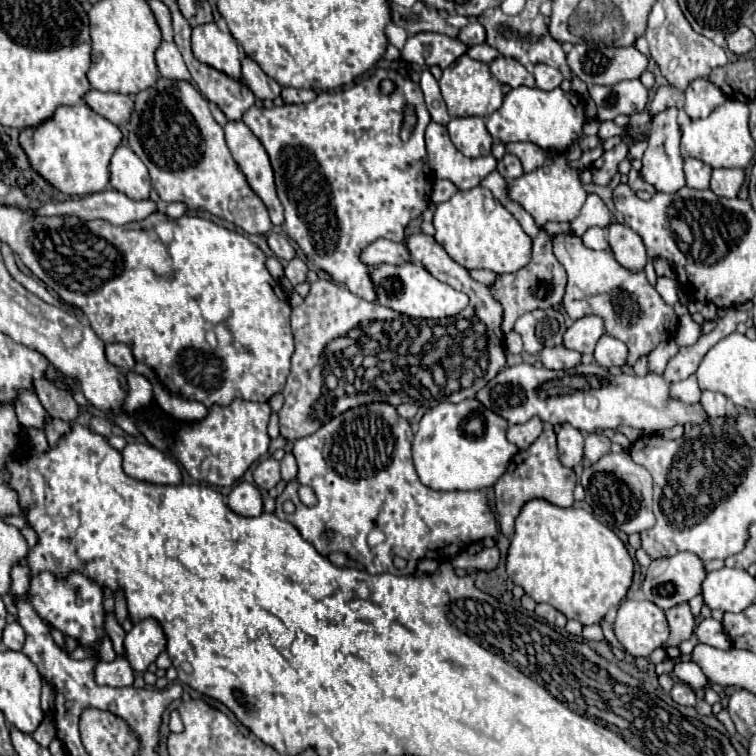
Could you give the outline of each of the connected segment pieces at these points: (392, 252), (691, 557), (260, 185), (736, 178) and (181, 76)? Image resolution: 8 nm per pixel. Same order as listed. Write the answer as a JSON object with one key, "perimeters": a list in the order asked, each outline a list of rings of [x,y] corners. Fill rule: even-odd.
{"perimeters":[[[[376,240],[362,252],[362,262],[376,268],[380,264],[406,264],[410,260],[410,252],[404,242],[392,240]]],[[[678,552],[674,556],[658,558],[658,560],[650,562],[646,576],[644,576],[644,582],[642,582],[642,592],[644,592],[646,600],[650,600],[656,606],[668,610],[668,608],[672,608],[680,602],[688,602],[690,598],[700,594],[704,578],[706,578],[704,562],[692,552]]],[[[242,120],[228,122],[224,126],[224,134],[226,134],[226,144],[228,144],[234,160],[238,162],[240,170],[246,174],[250,188],[266,204],[272,224],[280,226],[284,222],[284,214],[282,214],[282,204],[276,196],[274,172],[272,172],[264,146]]],[[[718,168],[712,172],[710,190],[724,198],[736,198],[744,184],[744,170],[740,168]]],[[[162,42],[156,50],[156,64],[164,78],[168,80],[186,80],[190,82],[190,72],[182,60],[180,50],[174,42]]]]}

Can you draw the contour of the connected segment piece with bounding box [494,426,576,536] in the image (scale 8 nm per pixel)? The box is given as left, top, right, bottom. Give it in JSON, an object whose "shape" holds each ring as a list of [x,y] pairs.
{"shape":[[[546,426],[544,432],[538,436],[538,440],[532,446],[516,452],[516,456],[510,460],[508,470],[494,484],[496,514],[500,514],[498,516],[500,532],[504,536],[514,534],[514,520],[516,520],[520,508],[524,506],[524,502],[528,502],[532,498],[544,498],[552,504],[562,506],[562,508],[570,508],[574,502],[574,496],[572,496],[574,486],[576,486],[576,474],[574,474],[574,470],[560,464],[558,452],[556,452],[554,428]]]}

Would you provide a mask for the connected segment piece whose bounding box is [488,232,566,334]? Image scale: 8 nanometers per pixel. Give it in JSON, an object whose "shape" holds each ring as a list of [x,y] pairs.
{"shape":[[[540,232],[534,238],[534,252],[532,252],[532,260],[520,268],[518,272],[512,274],[498,274],[498,280],[494,280],[494,284],[488,286],[492,296],[500,302],[504,314],[502,314],[502,332],[510,332],[516,318],[532,312],[532,310],[546,310],[546,308],[554,308],[556,304],[562,302],[564,298],[564,290],[566,290],[566,272],[562,268],[562,264],[556,260],[554,252],[552,252],[552,240],[546,232]]]}

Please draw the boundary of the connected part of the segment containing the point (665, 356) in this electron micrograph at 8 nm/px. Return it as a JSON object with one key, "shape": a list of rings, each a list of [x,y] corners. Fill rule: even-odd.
{"shape":[[[668,340],[668,342],[662,342],[658,344],[650,354],[648,354],[648,364],[650,364],[650,370],[652,372],[658,372],[662,374],[664,368],[666,368],[666,362],[676,354],[678,346],[674,340]]]}

